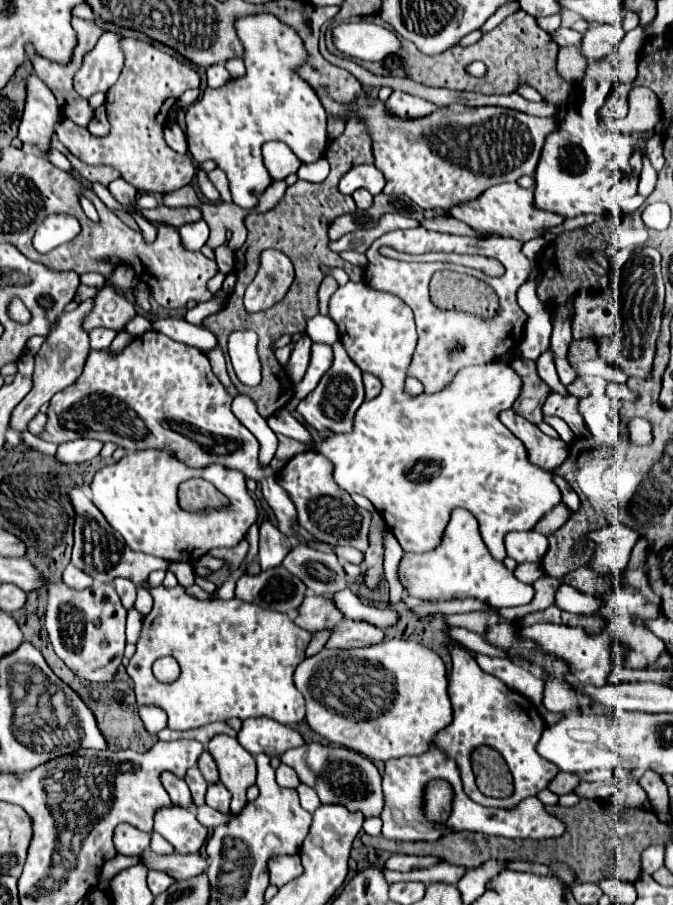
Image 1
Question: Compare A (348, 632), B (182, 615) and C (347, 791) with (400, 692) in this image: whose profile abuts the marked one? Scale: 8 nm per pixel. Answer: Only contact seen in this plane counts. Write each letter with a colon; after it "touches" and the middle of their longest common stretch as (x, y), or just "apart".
A: touches (355, 647)
B: touches (298, 689)
C: touches (353, 750)

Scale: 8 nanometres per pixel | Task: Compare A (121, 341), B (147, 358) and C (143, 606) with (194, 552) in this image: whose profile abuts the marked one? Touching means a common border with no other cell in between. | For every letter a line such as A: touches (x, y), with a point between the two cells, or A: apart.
A: apart
B: touches (187, 464)
C: apart

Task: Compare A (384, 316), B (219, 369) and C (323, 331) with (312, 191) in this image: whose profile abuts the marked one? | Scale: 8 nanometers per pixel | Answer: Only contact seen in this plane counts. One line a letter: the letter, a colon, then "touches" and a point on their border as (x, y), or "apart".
A: touches (356, 281)
B: touches (227, 370)
C: touches (308, 319)

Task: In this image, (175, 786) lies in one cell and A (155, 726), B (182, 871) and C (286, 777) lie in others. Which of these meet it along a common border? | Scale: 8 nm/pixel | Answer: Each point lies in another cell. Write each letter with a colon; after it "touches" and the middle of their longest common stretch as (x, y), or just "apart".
A: apart
B: apart
C: apart

